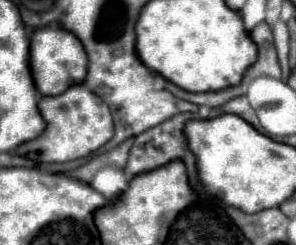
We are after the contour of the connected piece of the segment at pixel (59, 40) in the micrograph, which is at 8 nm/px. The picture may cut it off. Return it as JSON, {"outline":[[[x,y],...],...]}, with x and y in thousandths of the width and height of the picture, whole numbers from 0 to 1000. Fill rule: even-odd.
{"outline":[[[152,106],[118,122],[105,155],[105,286],[139,384],[206,384],[233,351],[274,343],[294,310],[294,253],[294,212],[247,131],[206,106]]]}

